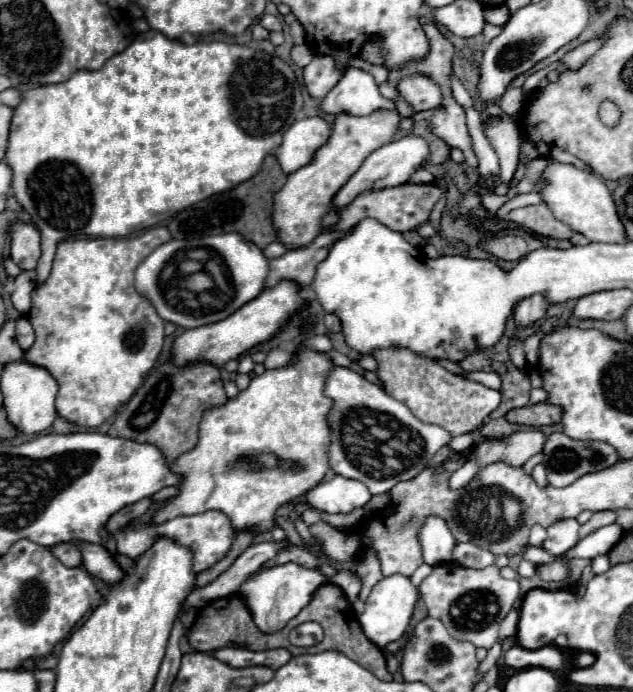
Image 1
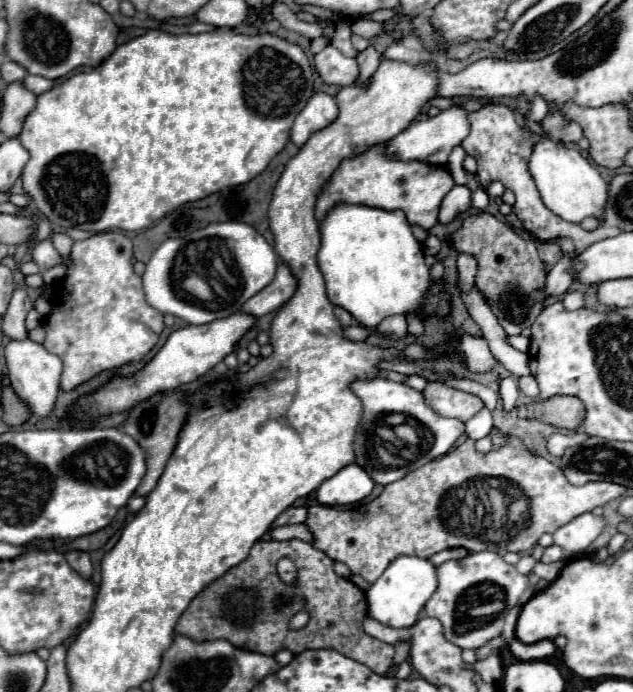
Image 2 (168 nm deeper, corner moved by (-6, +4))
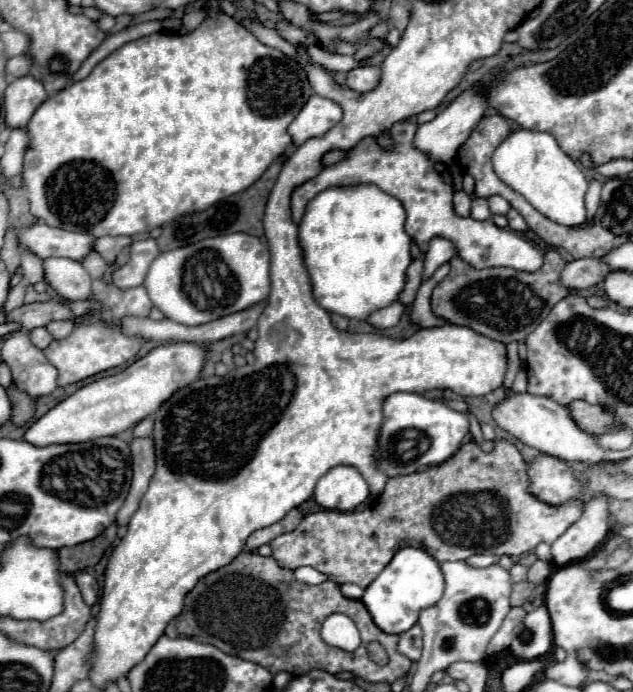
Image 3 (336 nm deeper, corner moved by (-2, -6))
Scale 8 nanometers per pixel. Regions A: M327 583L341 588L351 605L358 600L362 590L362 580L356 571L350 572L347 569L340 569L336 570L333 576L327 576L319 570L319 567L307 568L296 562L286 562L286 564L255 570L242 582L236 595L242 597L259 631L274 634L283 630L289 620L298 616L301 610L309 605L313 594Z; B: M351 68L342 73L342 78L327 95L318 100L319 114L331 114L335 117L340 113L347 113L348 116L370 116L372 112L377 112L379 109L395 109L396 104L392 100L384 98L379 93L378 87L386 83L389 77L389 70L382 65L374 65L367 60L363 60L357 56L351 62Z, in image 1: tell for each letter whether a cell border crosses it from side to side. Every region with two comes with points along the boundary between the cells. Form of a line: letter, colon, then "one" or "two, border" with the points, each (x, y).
A: one
B: two, border (352, 67), (365, 69), (378, 86)

